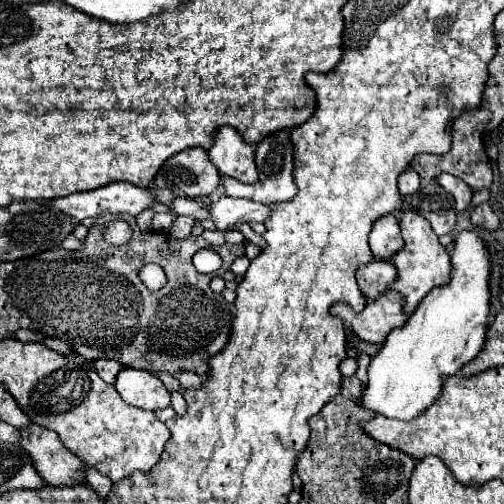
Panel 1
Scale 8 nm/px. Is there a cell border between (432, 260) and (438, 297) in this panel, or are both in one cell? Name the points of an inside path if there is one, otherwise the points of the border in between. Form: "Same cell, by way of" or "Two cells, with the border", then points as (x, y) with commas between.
Two cells, with the border (408, 317), (411, 317), (411, 314), (415, 312), (417, 306), (421, 303), (421, 300), (433, 288), (444, 286), (451, 279), (453, 265), (449, 252)

